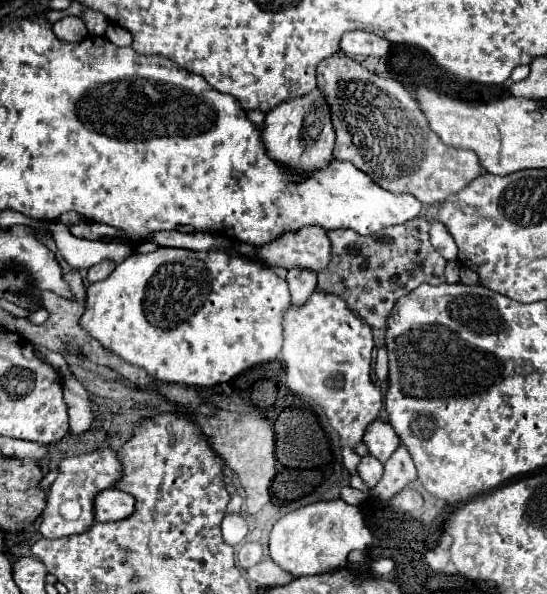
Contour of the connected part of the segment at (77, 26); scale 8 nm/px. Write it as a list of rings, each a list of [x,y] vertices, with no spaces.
[[[62,17],[62,19],[58,19],[58,21],[52,25],[52,29],[54,29],[54,33],[56,33],[58,39],[72,41],[72,43],[82,41],[82,37],[88,35],[84,21],[78,19],[78,17]]]

